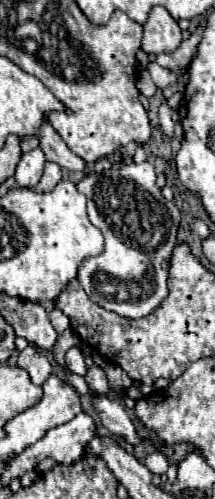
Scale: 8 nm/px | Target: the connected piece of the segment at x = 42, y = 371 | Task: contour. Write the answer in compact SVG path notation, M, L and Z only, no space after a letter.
M29 345L29 347L25 347L25 349L19 353L17 365L29 371L31 381L33 381L35 385L43 385L45 379L51 375L51 369L53 369L47 353L43 353L43 351L41 351L39 347L35 347L35 345Z

